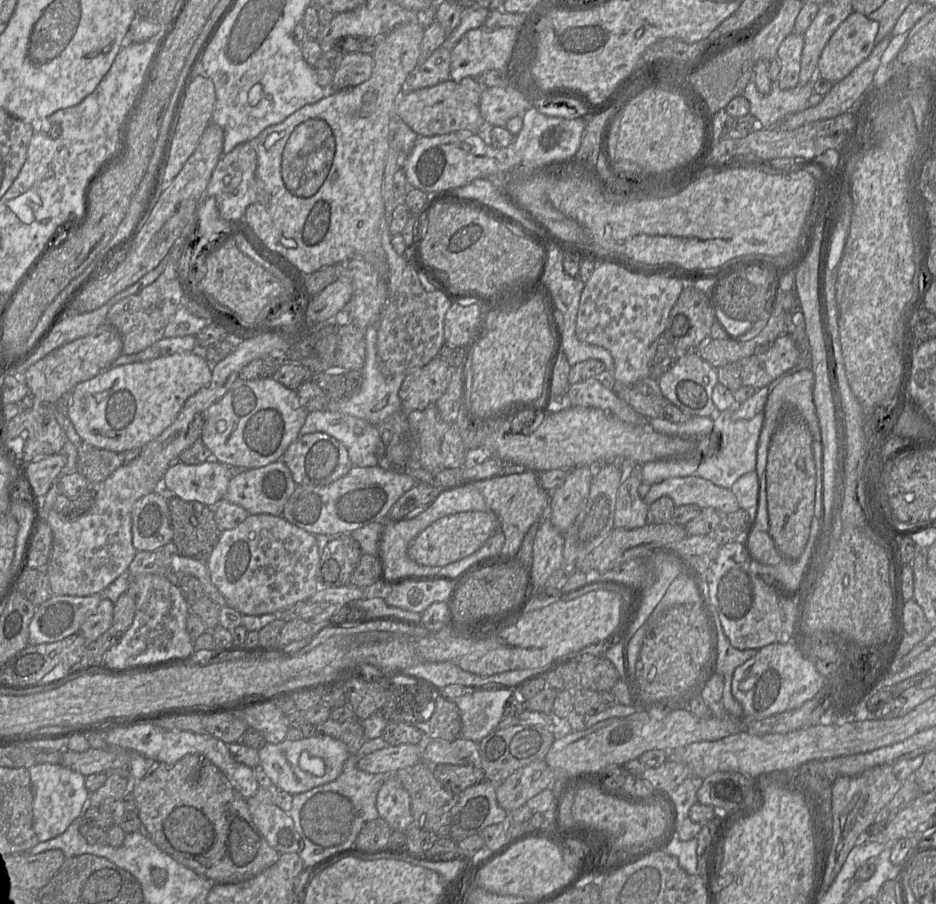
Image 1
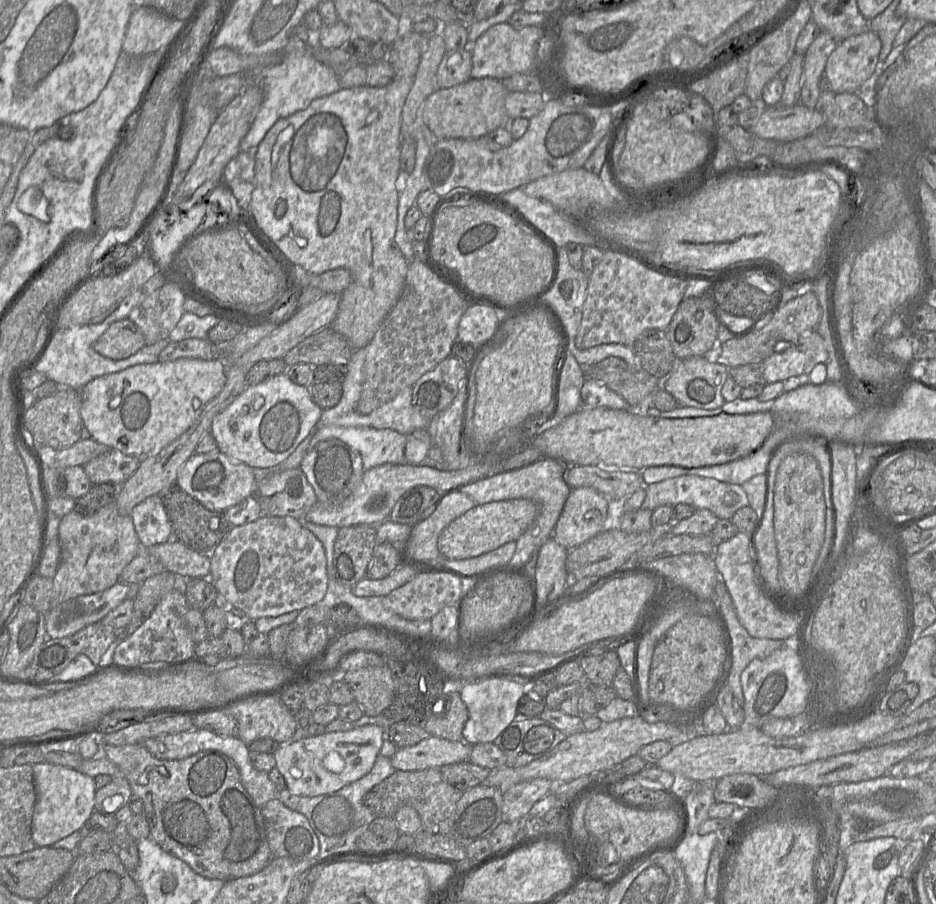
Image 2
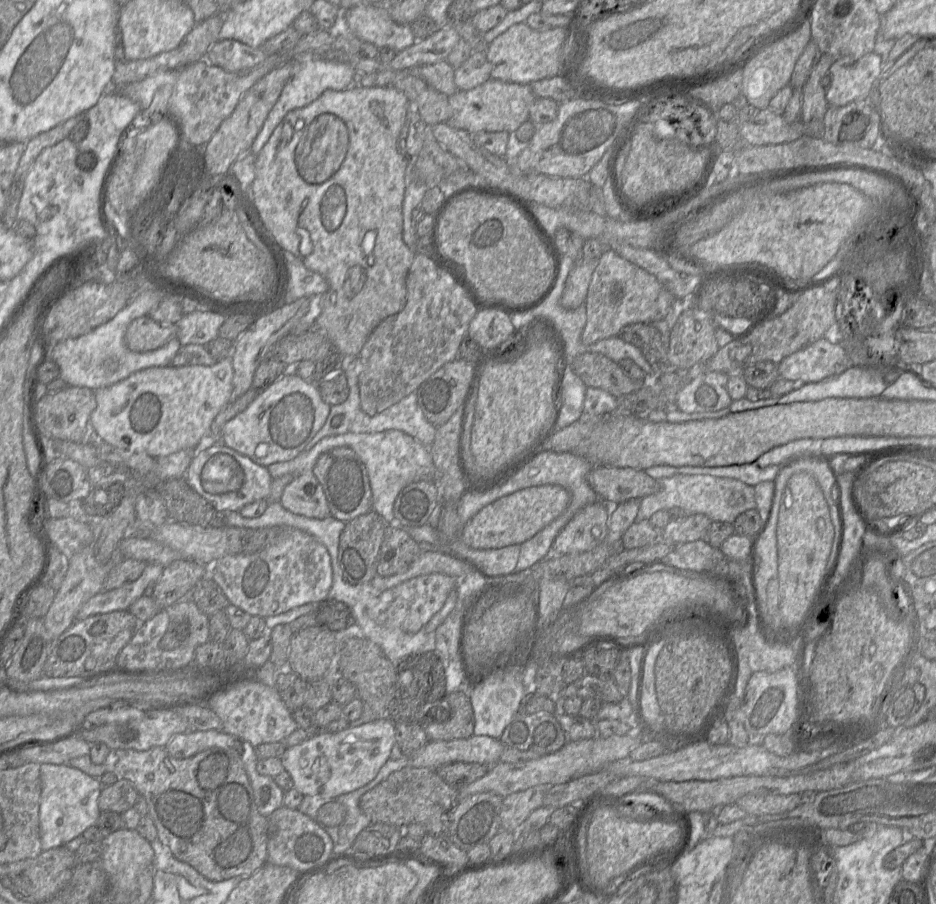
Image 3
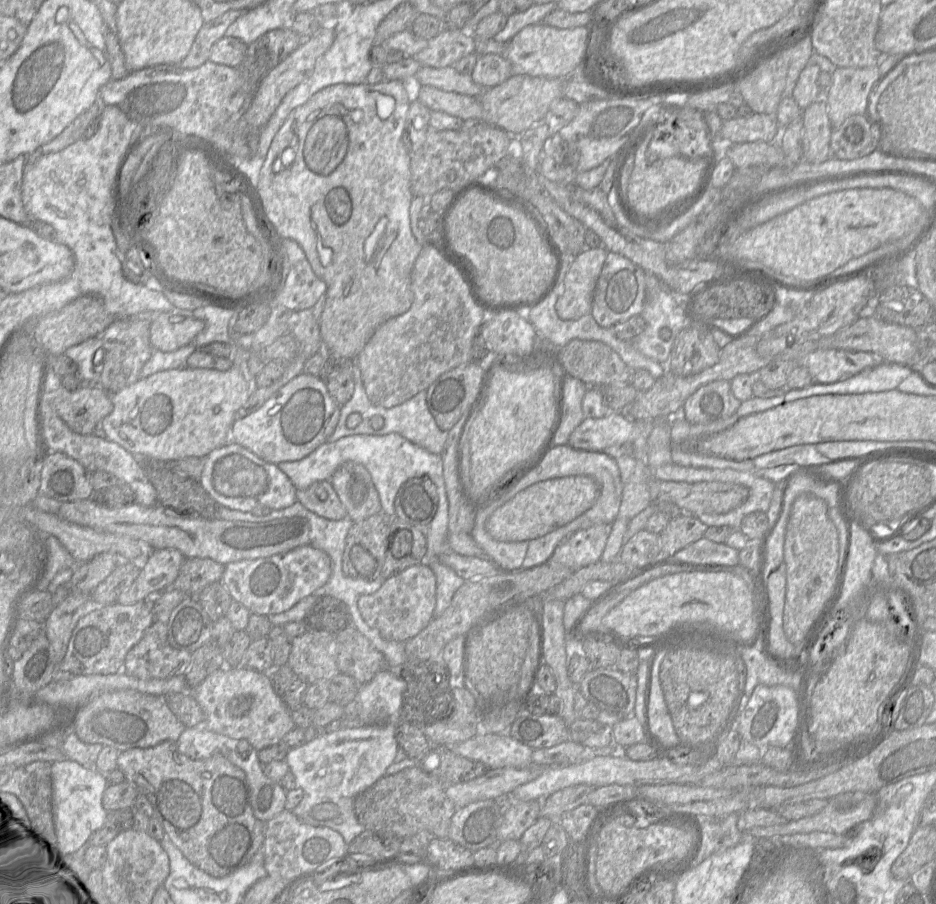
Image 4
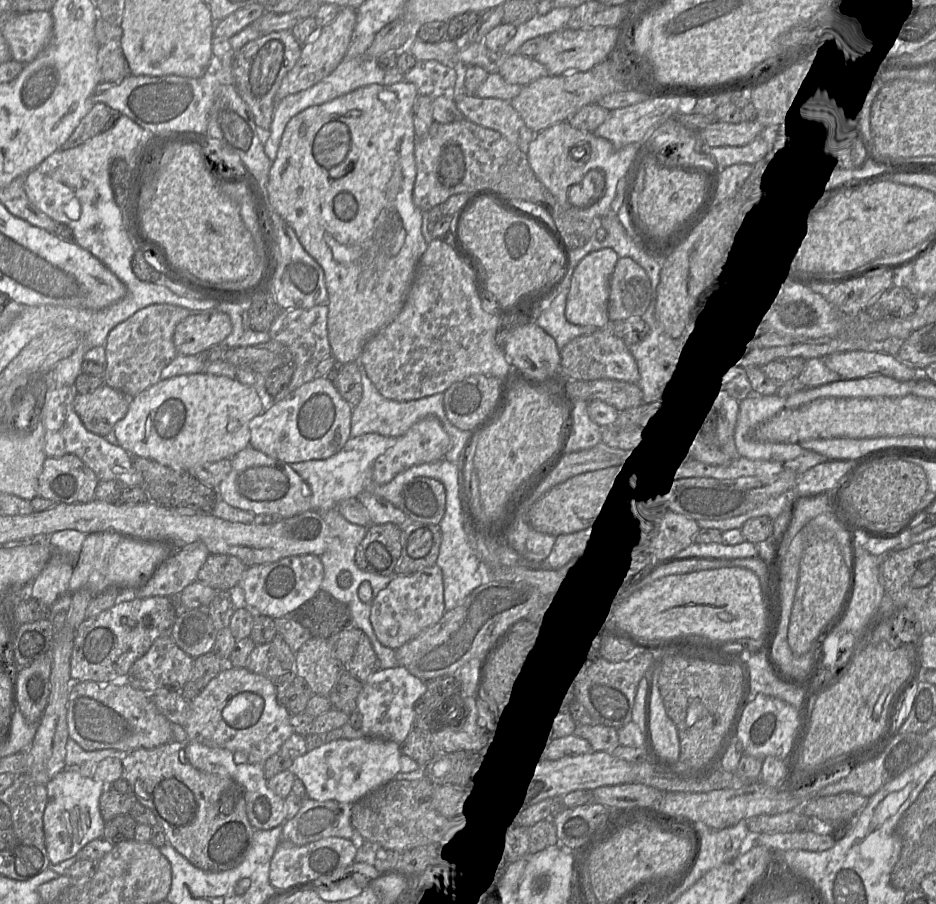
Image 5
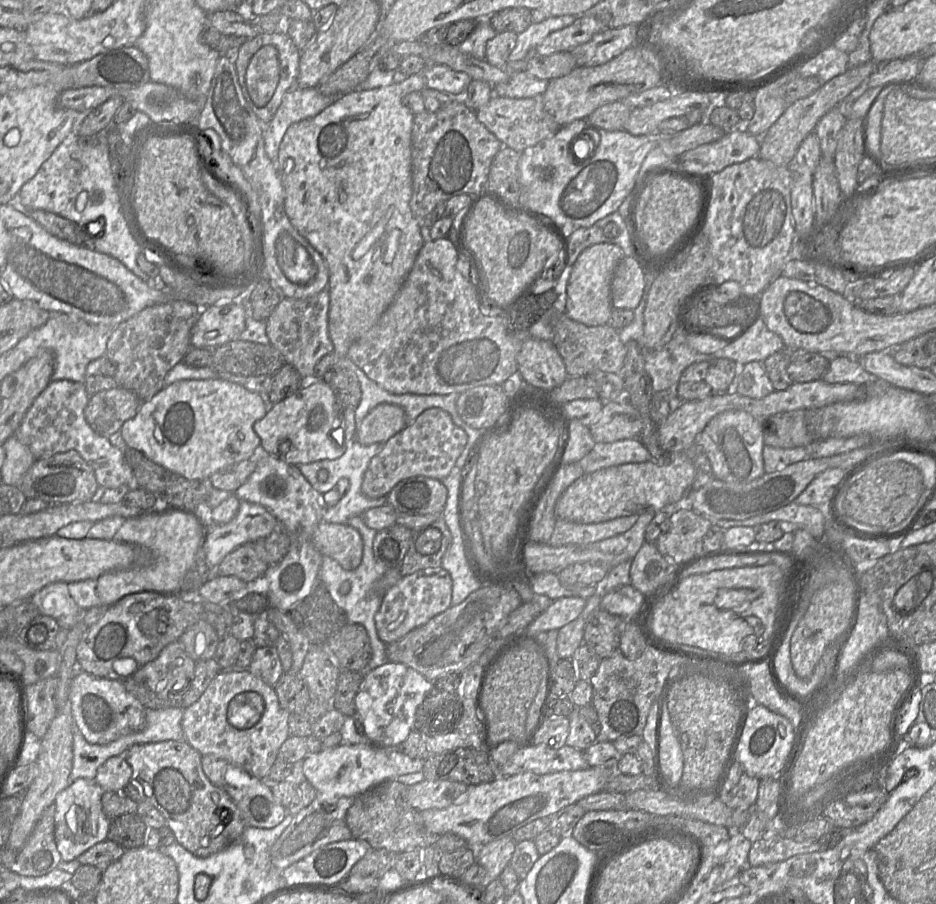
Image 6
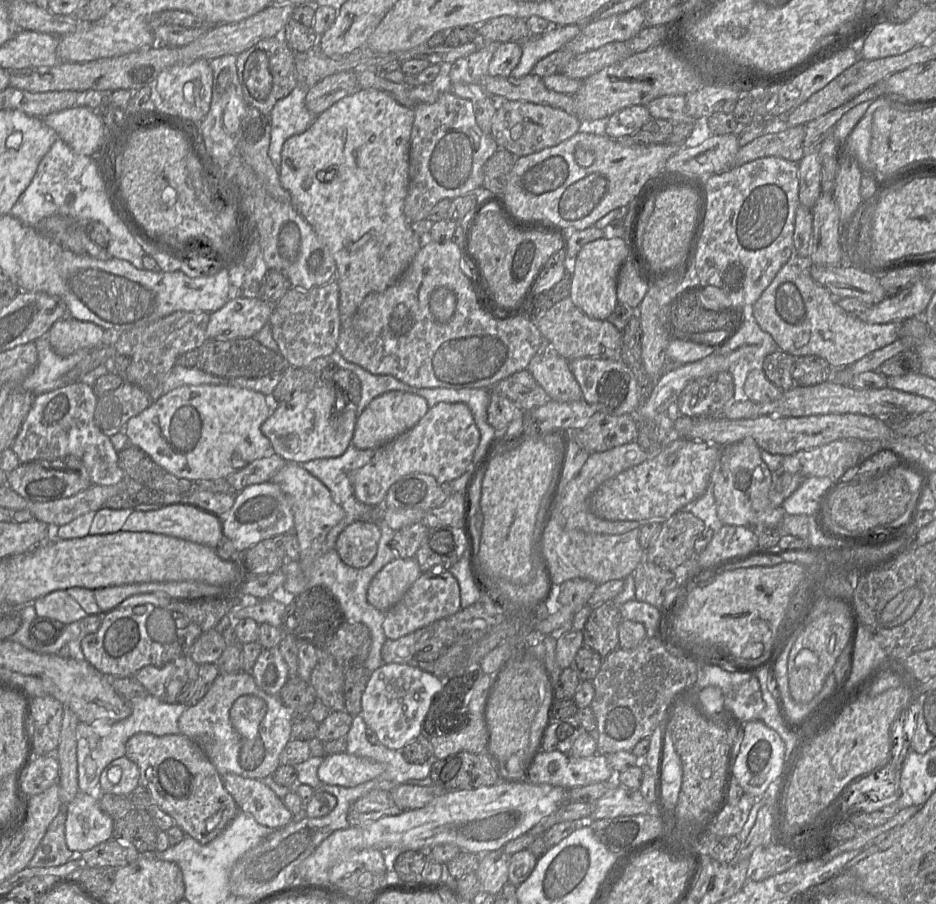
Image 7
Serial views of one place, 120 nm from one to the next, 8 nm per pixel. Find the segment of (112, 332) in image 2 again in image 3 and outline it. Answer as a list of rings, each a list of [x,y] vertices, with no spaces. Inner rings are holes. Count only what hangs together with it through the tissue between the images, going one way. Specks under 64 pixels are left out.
[[[148,316],[134,319],[125,332],[125,343],[133,352],[148,352],[176,338],[177,325],[159,323]]]

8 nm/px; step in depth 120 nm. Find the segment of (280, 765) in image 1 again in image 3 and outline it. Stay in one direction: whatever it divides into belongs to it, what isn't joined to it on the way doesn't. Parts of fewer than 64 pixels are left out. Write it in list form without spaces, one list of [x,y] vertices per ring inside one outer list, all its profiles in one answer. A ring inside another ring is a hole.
[[[380,718],[340,732],[324,732],[287,747],[280,760],[290,774],[293,788],[303,796],[333,798],[355,791],[371,782],[388,761],[395,744],[394,723]]]

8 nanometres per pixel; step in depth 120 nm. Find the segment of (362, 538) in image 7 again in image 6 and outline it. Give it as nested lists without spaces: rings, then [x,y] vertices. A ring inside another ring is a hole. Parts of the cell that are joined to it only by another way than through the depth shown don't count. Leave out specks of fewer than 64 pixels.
[[[320,522],[312,533],[312,543],[321,555],[333,558],[345,570],[355,570],[362,561],[362,537],[348,524]]]

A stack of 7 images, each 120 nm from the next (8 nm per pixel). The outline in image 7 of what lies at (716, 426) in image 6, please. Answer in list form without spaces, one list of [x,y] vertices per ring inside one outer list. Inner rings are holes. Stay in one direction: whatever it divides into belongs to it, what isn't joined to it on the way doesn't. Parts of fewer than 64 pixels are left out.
[[[745,438],[727,446],[722,446],[720,458],[711,474],[706,491],[698,499],[687,505],[682,511],[688,511],[701,519],[707,528],[713,528],[714,534],[723,525],[743,526],[754,531],[758,536],[765,529],[780,527],[780,523],[786,515],[781,507],[774,507],[769,501],[769,490],[773,482],[773,473],[762,459],[761,448],[752,438]]]

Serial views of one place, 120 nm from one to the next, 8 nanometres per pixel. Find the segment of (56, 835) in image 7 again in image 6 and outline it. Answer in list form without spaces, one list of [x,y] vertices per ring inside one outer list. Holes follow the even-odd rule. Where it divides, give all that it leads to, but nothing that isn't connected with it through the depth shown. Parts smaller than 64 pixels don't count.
[[[53,803],[44,810],[31,835],[18,852],[14,863],[11,865],[10,870],[12,872],[22,876],[39,877],[50,873],[58,867],[62,858],[55,842],[55,809],[56,806]]]

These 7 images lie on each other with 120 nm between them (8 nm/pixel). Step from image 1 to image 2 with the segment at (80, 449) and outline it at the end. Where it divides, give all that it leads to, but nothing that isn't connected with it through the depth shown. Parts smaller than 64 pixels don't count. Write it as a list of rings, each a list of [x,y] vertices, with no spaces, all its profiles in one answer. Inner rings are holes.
[[[109,449],[86,463],[83,468],[92,485],[109,483],[122,486],[138,469],[141,458]]]

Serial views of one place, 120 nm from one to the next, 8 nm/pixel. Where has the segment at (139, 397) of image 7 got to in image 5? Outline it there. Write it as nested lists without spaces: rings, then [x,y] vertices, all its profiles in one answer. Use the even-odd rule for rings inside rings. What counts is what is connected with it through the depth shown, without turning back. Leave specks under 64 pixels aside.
[[[103,384],[92,393],[77,394],[74,410],[88,431],[104,437],[126,416],[130,402],[119,390]]]

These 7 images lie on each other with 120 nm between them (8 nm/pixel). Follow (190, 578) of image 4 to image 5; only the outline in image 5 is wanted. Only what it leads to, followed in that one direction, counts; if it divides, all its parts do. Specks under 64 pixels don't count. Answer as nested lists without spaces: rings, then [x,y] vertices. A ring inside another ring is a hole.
[[[210,554],[198,572],[197,581],[217,591],[229,591],[239,584],[247,568],[235,556]]]

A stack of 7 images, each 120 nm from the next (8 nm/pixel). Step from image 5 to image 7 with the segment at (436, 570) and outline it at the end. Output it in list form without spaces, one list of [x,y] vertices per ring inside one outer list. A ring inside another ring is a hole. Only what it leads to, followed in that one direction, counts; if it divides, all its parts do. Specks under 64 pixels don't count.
[[[449,570],[428,571],[411,585],[403,598],[386,612],[383,631],[387,639],[397,640],[461,610],[460,588]]]

